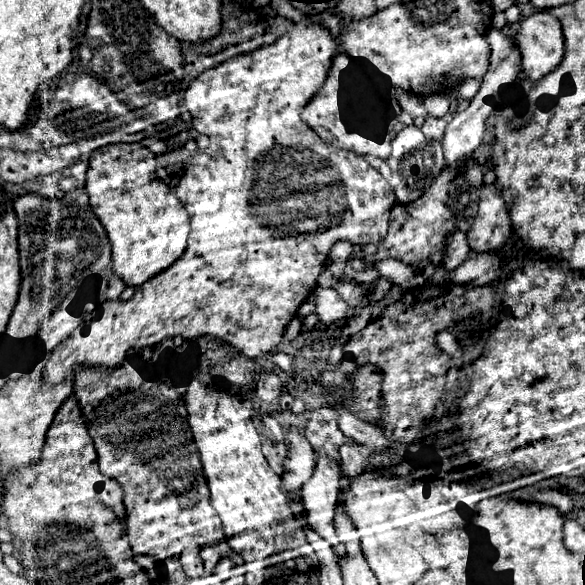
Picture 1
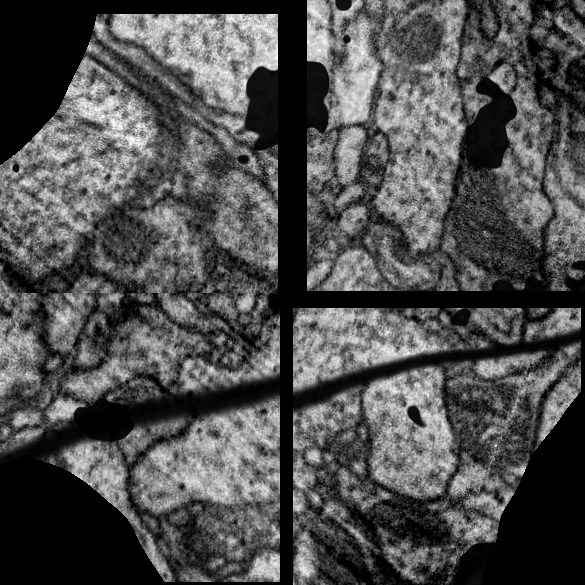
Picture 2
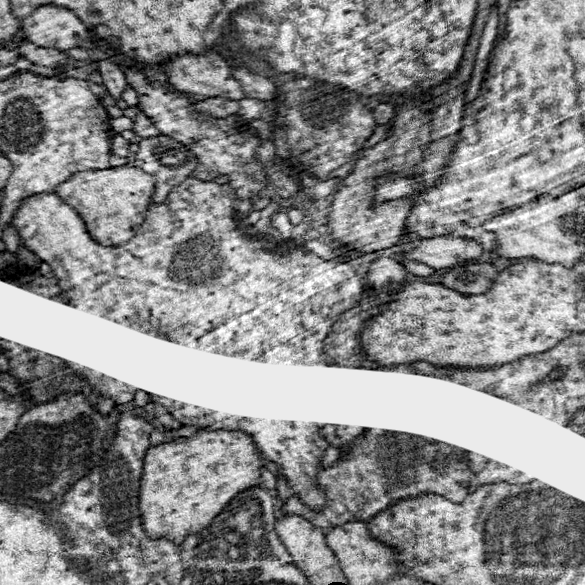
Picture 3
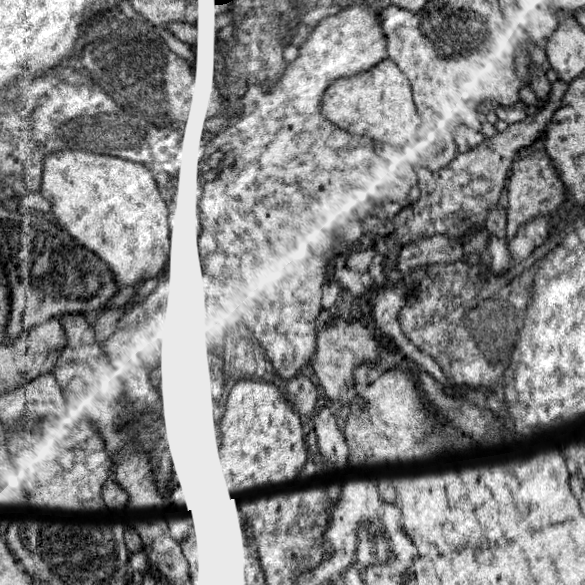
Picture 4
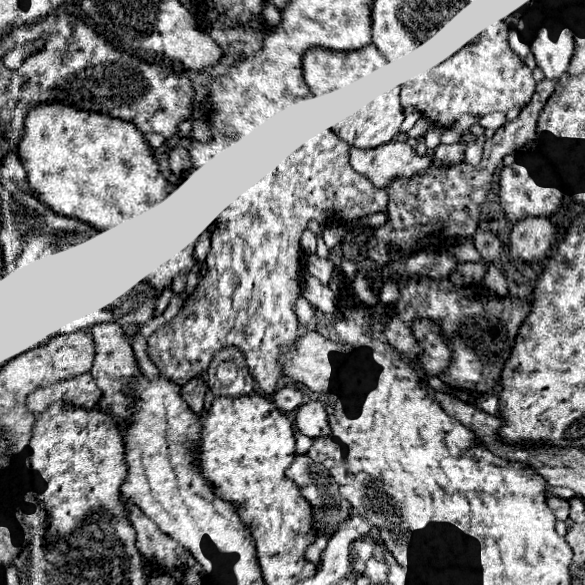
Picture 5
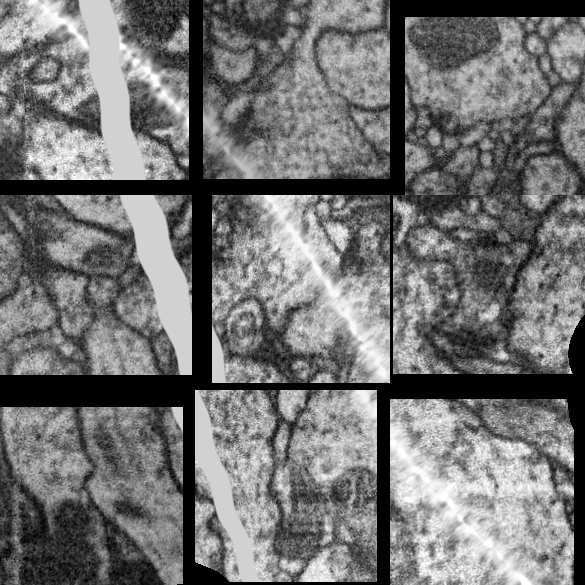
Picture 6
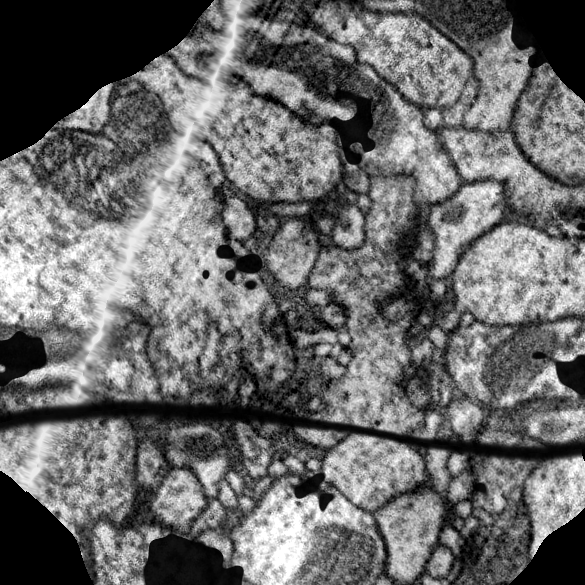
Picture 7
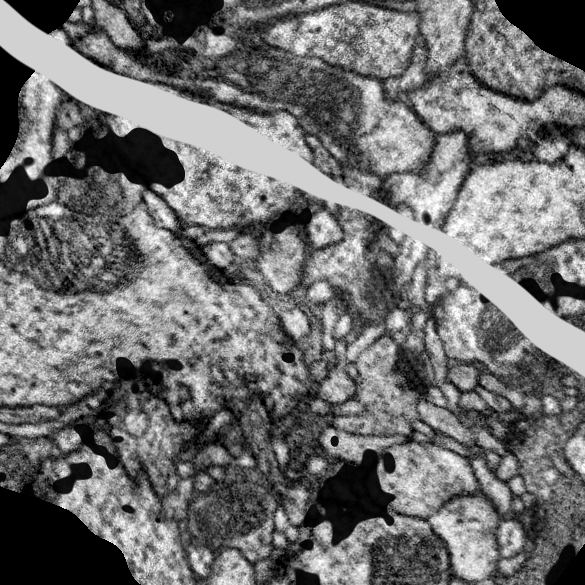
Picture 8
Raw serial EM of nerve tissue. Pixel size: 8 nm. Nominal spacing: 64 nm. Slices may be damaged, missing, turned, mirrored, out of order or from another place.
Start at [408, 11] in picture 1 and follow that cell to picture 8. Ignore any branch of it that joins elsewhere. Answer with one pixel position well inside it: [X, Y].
[377, 578]

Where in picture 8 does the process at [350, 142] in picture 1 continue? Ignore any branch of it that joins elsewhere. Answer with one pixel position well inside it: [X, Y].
[414, 477]

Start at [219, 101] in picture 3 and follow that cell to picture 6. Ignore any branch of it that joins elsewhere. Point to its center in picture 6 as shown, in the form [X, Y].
[494, 208]

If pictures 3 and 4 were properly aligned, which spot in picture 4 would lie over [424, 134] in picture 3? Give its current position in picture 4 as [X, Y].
[454, 439]

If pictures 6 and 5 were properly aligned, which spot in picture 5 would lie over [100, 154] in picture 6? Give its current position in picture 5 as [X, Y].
[92, 132]

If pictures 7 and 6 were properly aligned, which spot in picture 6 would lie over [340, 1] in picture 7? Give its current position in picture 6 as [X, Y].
[66, 524]

